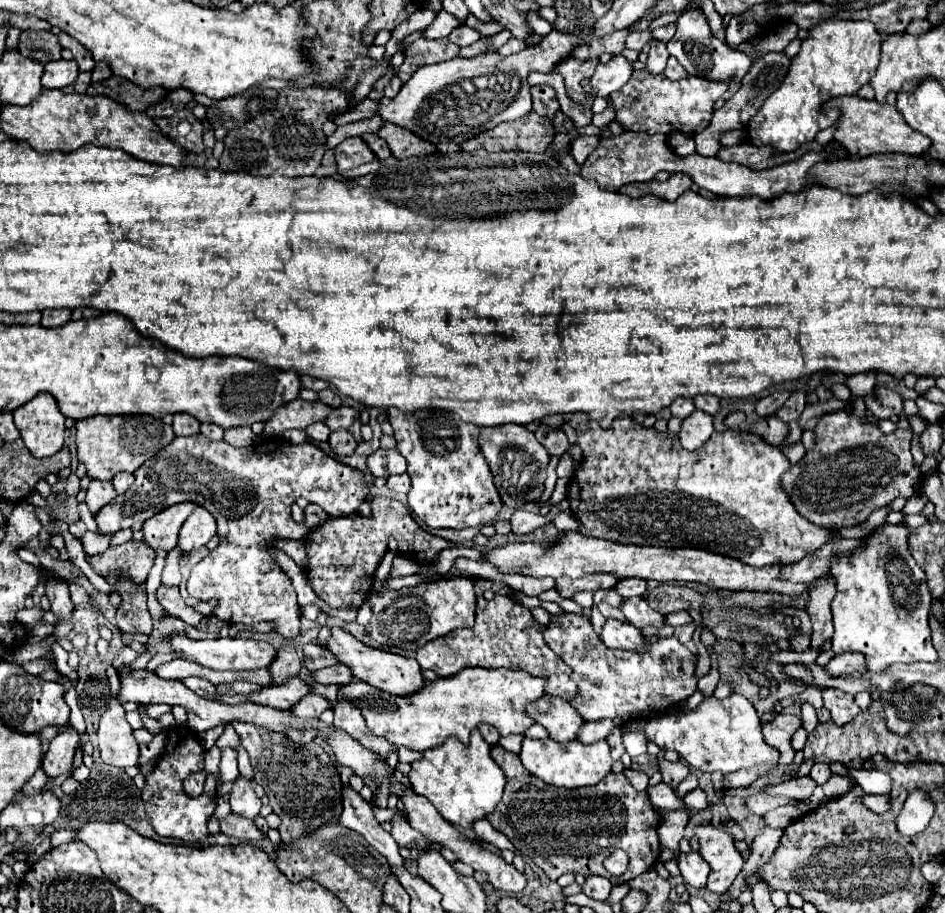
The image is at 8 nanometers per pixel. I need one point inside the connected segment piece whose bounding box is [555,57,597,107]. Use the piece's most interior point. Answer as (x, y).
(572, 69)

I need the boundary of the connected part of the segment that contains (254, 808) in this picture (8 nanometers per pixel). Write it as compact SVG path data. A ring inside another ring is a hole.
M237 777L233 791L231 791L231 813L235 815L243 815L247 819L255 819L259 815L261 809L261 799L253 793L251 789L251 781L245 777Z

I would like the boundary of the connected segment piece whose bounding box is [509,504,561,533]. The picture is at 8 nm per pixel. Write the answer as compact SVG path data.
M555 504L551 511L545 515L535 515L535 513L529 513L529 511L515 511L513 517L509 519L511 525L513 525L513 533L531 533L535 529L544 527L547 523L553 521L553 519L561 512L559 504Z

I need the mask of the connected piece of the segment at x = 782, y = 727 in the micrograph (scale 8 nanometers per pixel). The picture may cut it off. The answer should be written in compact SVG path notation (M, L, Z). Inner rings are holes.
M775 715L769 723L763 723L763 739L767 745L775 747L781 757L779 765L789 765L795 757L795 750L791 747L791 737L801 727L799 717L793 715Z

